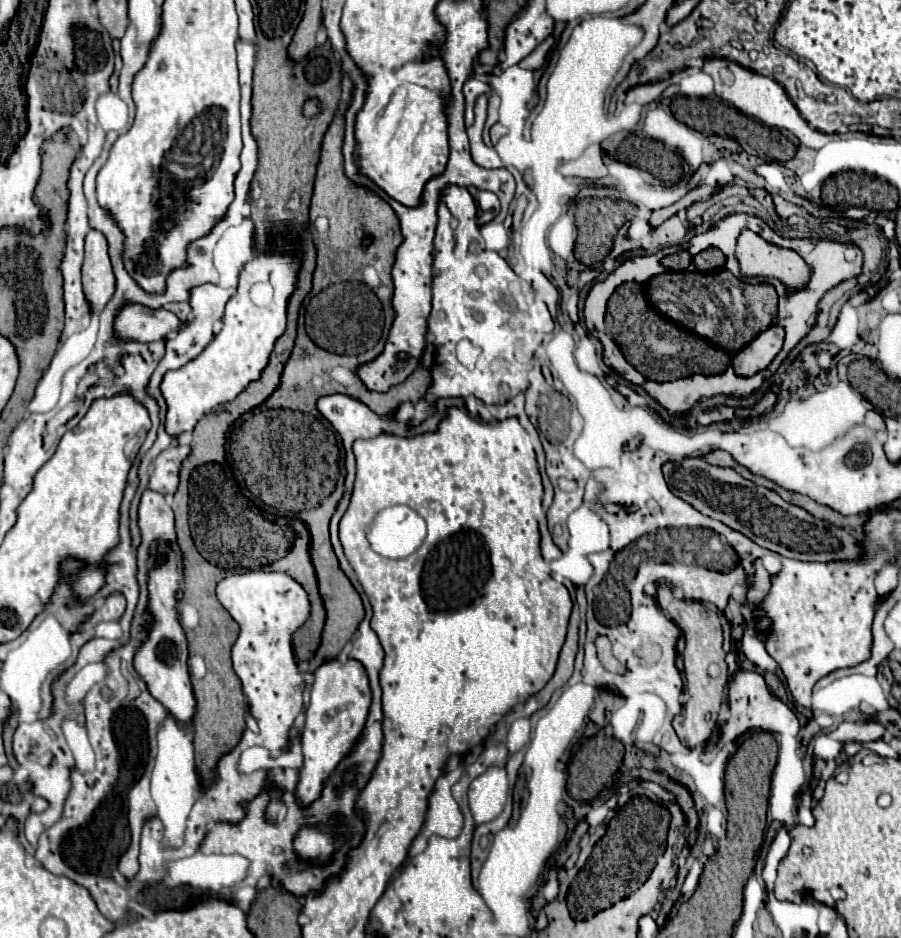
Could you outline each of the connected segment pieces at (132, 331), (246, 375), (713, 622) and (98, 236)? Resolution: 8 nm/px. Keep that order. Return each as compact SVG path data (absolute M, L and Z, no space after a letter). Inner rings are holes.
M123 304L113 320L115 340L131 342L163 340L169 332L177 332L179 328L181 322L175 314L167 312L165 308L143 308L143 304Z
M275 240L265 254L255 252L255 258L245 264L239 288L227 302L221 332L195 360L191 360L191 364L167 372L161 380L161 394L167 402L165 430L169 436L179 438L185 432L193 432L195 424L205 414L233 400L249 382L259 378L275 340L285 332L285 310L297 282L297 270L299 248L285 240Z
M659 584L657 588L657 602L659 606L669 612L671 620L679 626L679 630L683 632L683 638L685 638L685 648L683 648L683 660L685 660L685 680L687 680L687 694L689 694L689 700L685 702L683 706L683 714L675 716L673 720L673 728L679 736L679 740L689 746L689 748L695 748L697 744L705 742L711 738L715 726L717 726L717 714L719 714L719 706L723 702L723 686L727 684L729 680L729 674L727 674L727 664L725 664L725 652L723 652L723 634L721 634L721 622L719 622L719 616L713 608L705 606L705 604L699 604L699 602L687 602L687 600L681 600L681 598L675 598L673 592ZM711 664L717 664L719 666L719 676L713 678L707 668Z
M89 230L85 242L85 296L91 310L101 310L115 292L115 274L107 248L107 238L99 230Z

